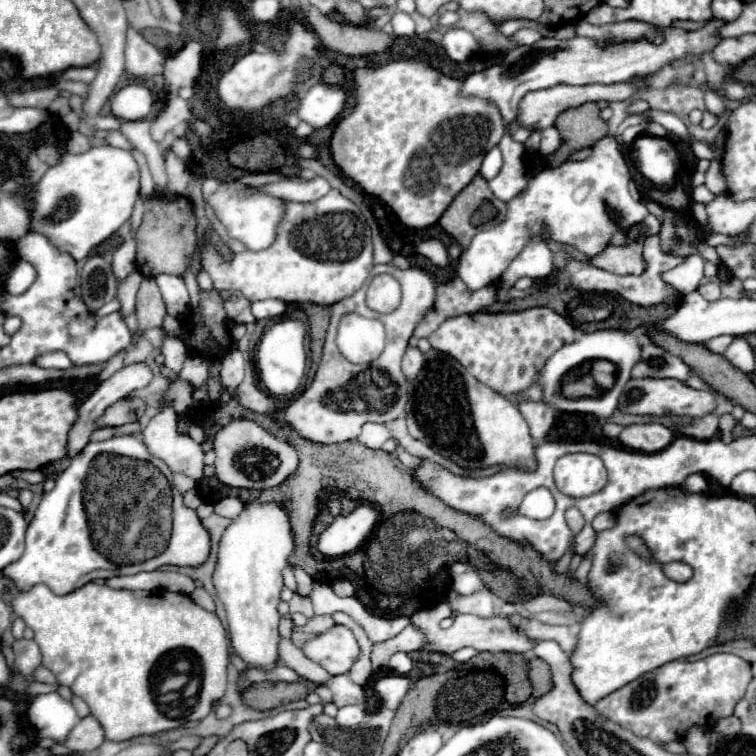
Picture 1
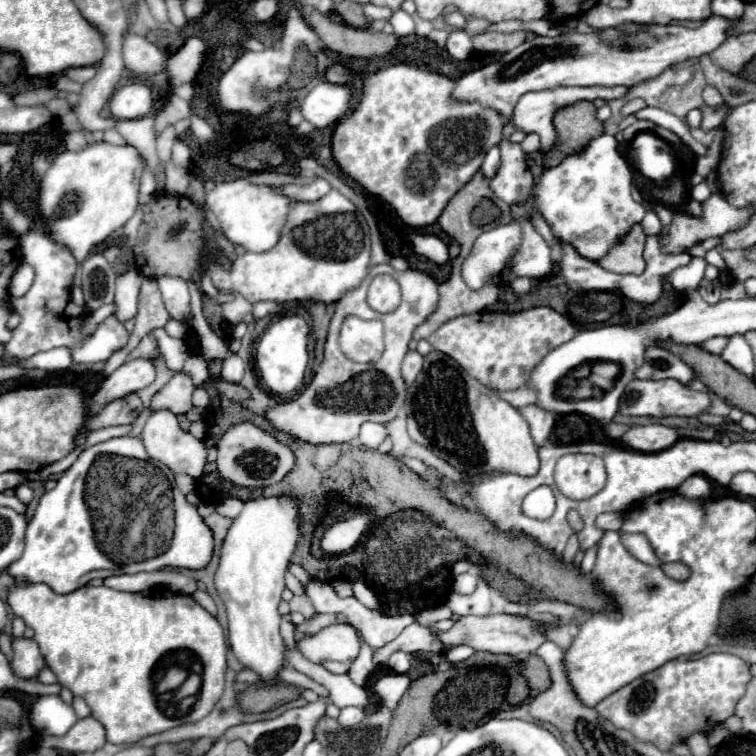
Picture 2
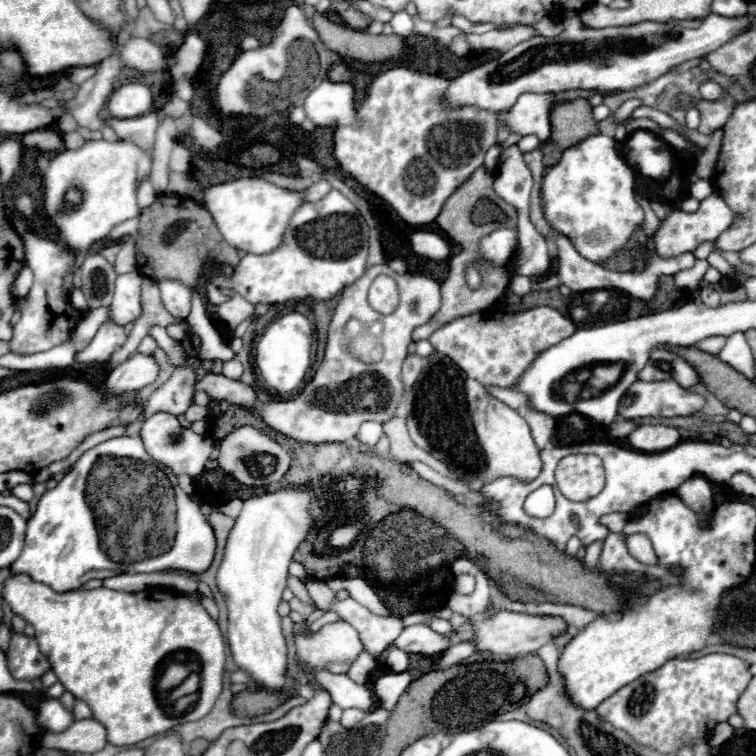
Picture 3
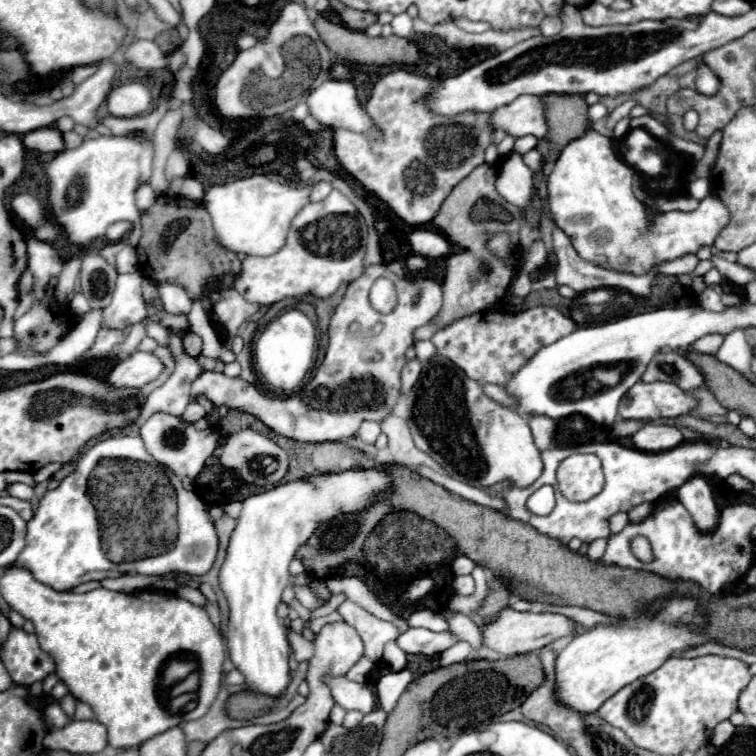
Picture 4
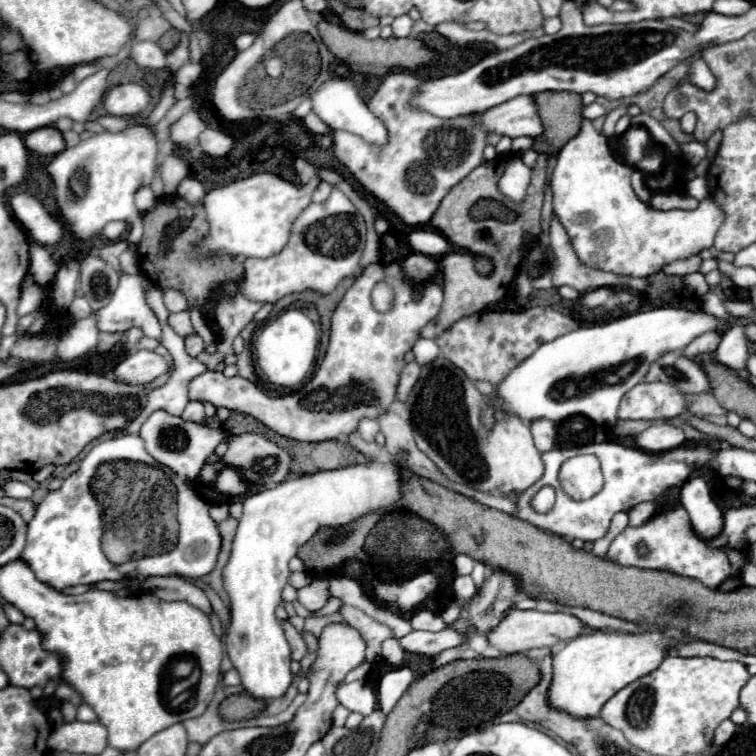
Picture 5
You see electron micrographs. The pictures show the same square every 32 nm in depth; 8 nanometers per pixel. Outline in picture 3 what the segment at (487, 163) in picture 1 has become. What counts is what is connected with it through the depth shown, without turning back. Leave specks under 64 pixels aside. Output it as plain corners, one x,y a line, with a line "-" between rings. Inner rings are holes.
492,146
492,148
488,150
488,154
486,154
484,166
490,170
490,174
494,174
496,168
498,168
498,164
500,164
500,146

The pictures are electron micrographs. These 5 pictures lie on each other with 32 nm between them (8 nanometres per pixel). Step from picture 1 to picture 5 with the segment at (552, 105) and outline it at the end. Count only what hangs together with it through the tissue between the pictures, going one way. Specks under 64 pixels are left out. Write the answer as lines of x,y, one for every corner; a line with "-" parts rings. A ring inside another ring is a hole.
516,96
500,108
490,108
488,112
476,114
488,132
502,132
504,136
542,136
544,124
538,112
534,96

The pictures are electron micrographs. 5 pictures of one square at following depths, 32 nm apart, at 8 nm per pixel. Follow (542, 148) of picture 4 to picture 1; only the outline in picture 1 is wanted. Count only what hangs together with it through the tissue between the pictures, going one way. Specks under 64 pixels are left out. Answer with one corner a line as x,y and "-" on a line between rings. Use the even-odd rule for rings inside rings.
594,102
562,112
556,120
556,128
564,138
564,146
560,146
556,154
548,156
548,164
552,168
560,166
572,152
592,146
596,140
608,136
608,124
600,118
600,108

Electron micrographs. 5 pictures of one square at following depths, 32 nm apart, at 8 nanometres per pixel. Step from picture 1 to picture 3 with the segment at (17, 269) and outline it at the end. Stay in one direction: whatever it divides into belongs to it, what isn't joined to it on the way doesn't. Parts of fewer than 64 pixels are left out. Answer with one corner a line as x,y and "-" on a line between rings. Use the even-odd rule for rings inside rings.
22,266
22,270
18,272
16,280
14,280
14,286
12,286
12,292
16,298
24,298
28,294
32,286
32,270
28,266

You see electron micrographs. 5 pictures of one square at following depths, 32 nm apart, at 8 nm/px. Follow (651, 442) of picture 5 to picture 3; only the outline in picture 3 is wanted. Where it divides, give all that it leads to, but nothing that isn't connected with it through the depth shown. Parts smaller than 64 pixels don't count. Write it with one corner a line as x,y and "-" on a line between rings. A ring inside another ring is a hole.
648,424
648,426
638,426
626,436
628,444
640,452
662,452
672,446
676,446
682,436
676,428
662,426
662,424

